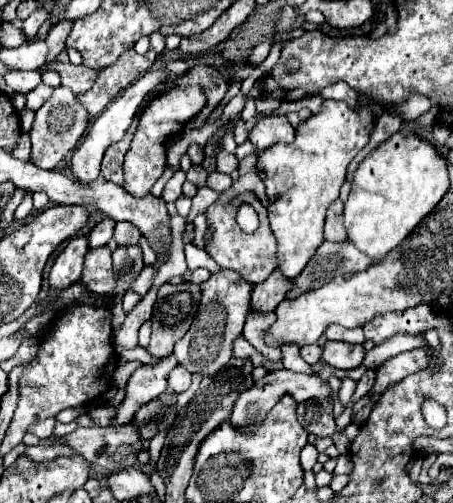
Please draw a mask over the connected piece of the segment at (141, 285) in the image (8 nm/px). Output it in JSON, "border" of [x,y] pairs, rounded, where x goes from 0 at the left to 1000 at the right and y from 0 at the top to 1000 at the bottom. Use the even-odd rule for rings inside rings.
{"border":[[[322,529],[322,533],[309,541],[309,549],[291,561],[287,577],[300,581],[300,584],[309,584],[309,588],[318,588],[318,584],[331,577],[331,569],[336,569],[336,565],[331,565],[336,545],[340,545],[340,533],[336,533],[336,529]]]}

